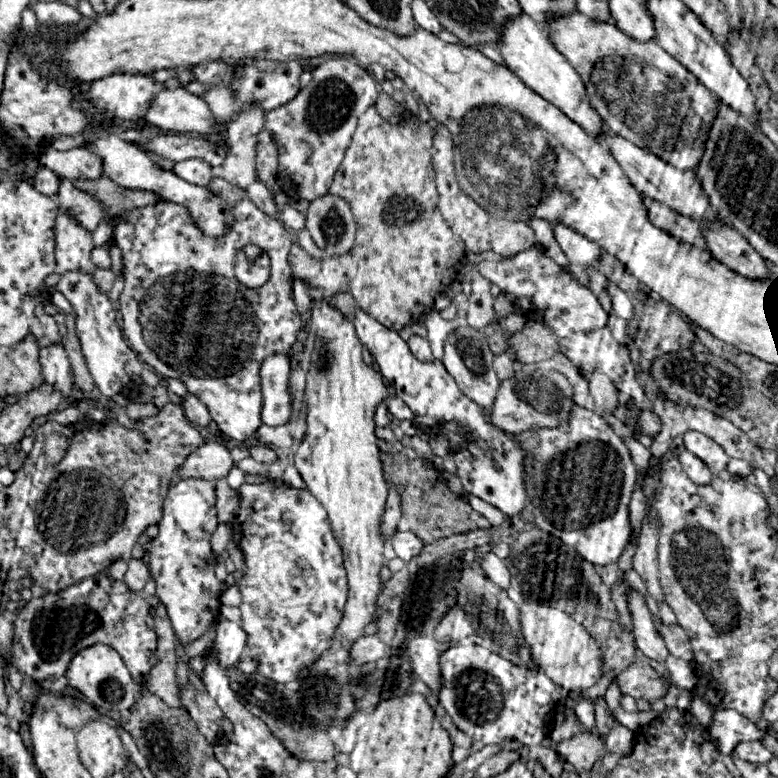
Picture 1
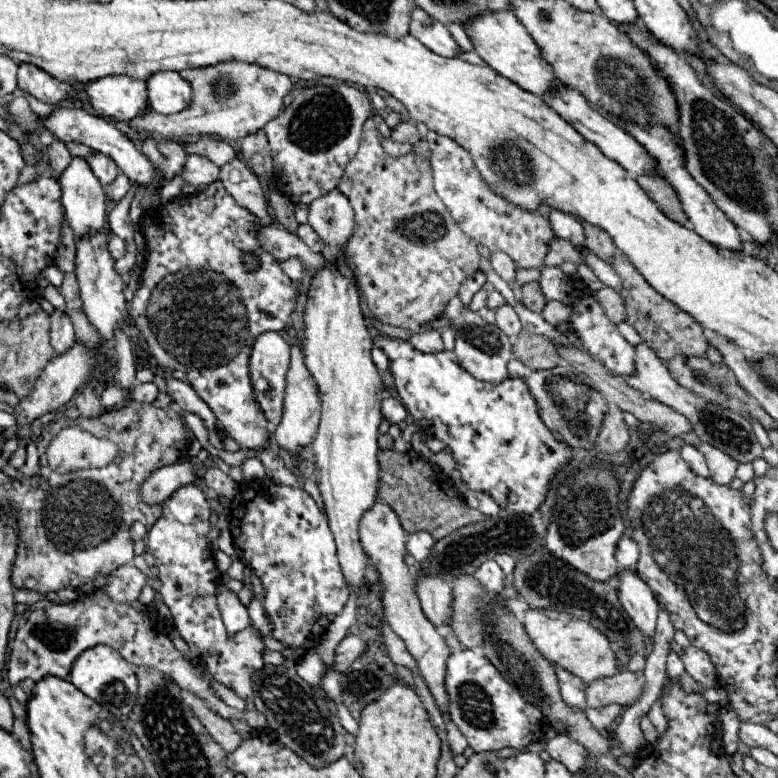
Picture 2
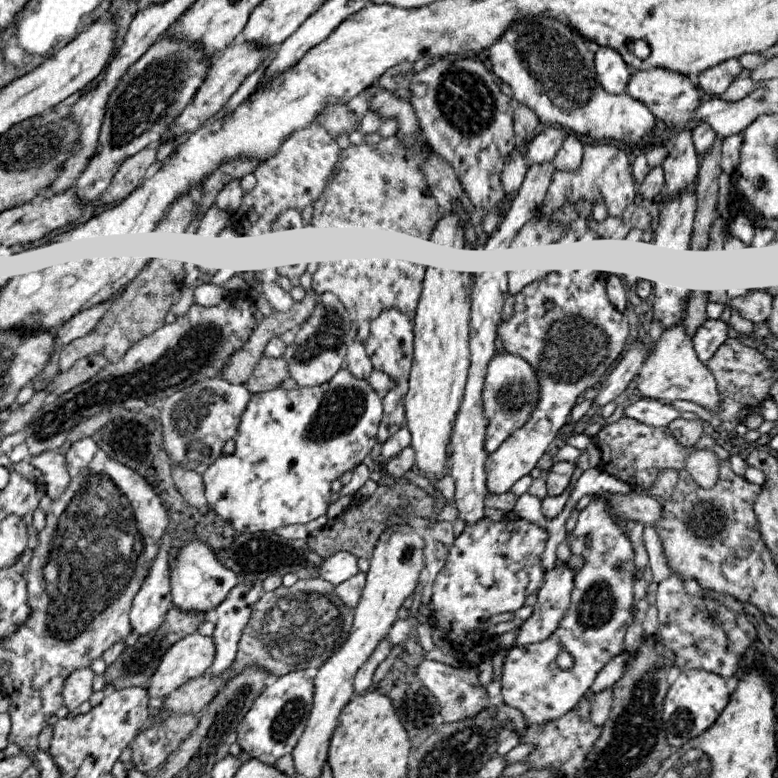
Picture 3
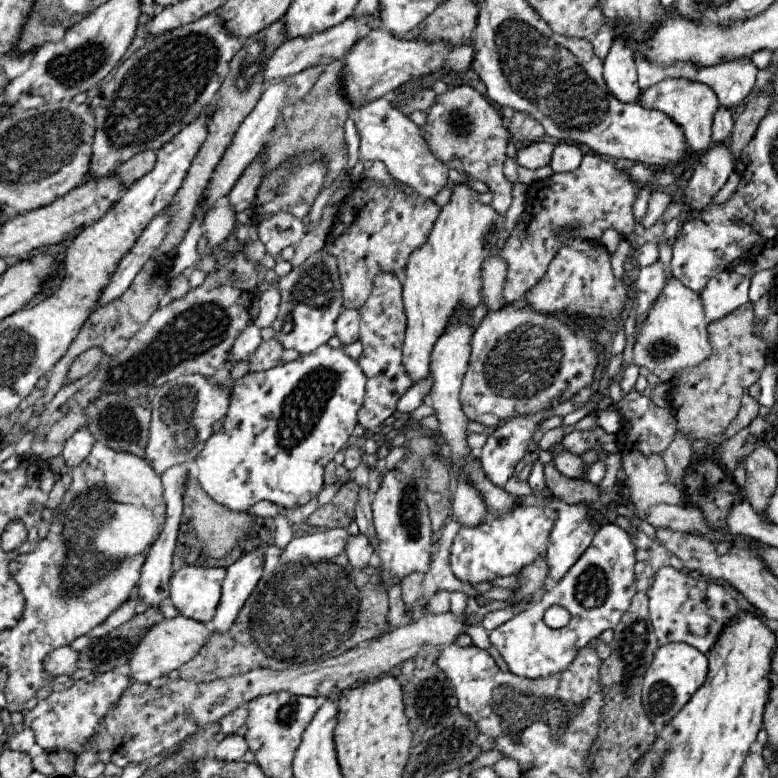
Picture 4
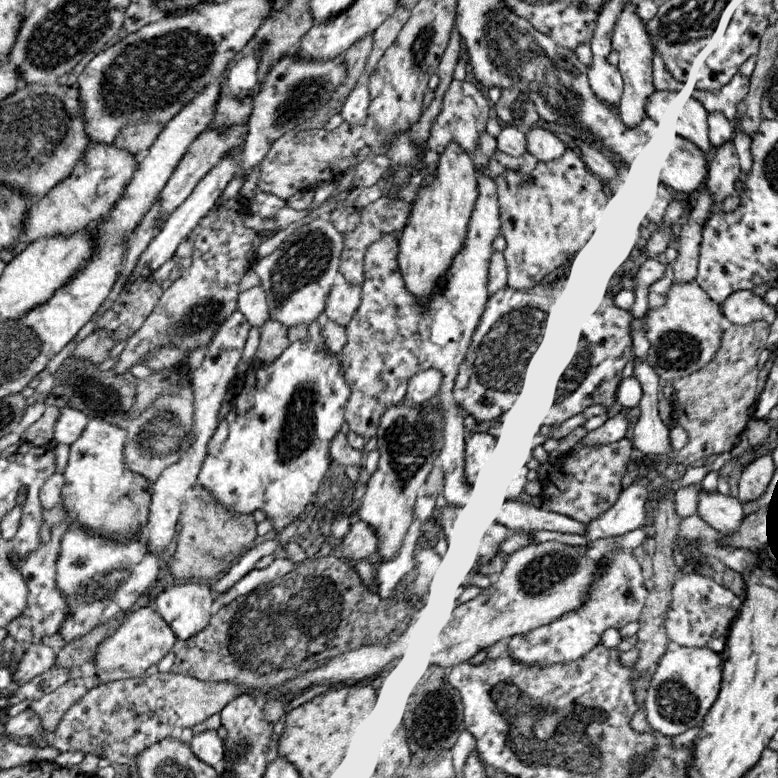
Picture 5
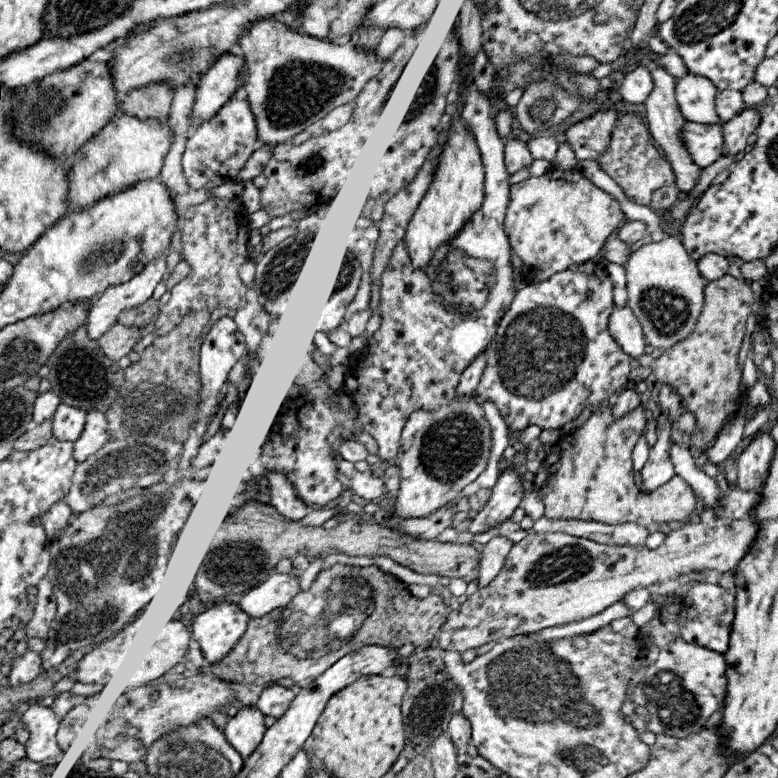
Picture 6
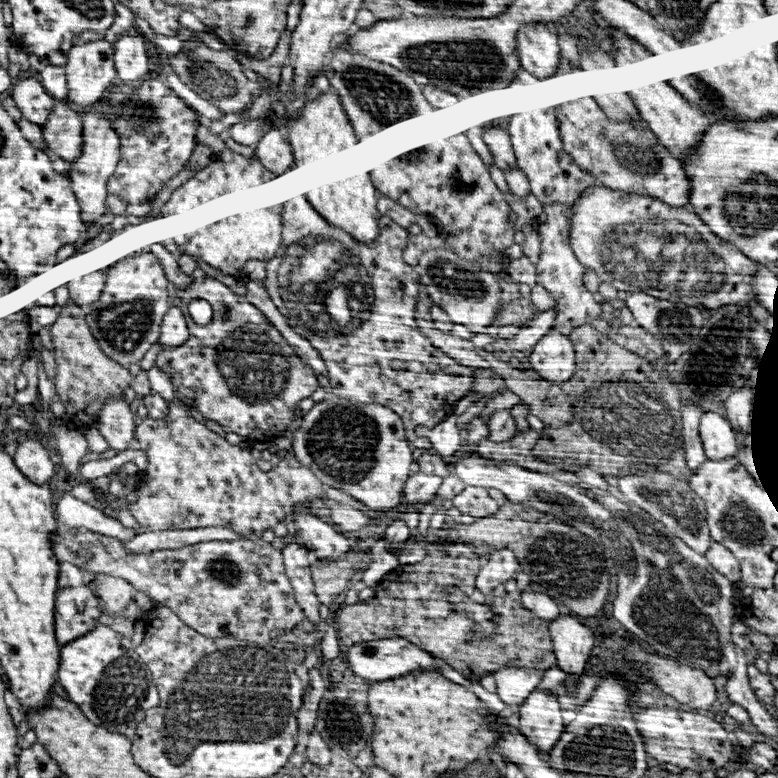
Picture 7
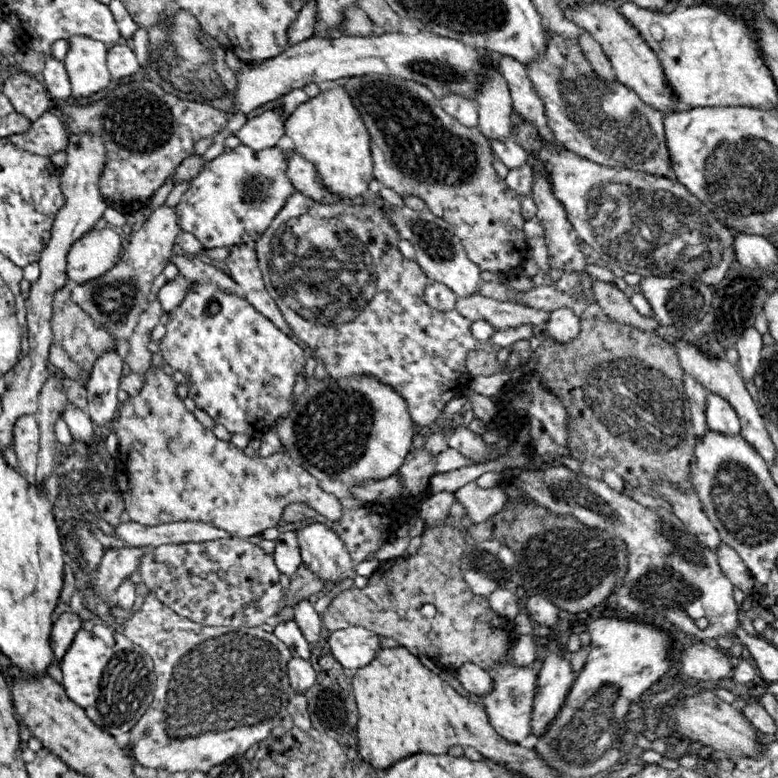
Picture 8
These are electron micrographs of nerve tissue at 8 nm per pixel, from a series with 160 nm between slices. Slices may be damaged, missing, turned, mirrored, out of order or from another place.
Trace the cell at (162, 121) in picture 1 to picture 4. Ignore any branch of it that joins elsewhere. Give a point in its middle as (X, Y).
(620, 74)

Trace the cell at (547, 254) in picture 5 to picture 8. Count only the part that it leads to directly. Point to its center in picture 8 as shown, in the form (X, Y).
(232, 199)

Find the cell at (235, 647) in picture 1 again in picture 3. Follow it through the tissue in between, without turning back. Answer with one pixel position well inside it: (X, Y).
(554, 597)

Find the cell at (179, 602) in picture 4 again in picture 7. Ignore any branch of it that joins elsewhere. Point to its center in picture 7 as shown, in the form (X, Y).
(573, 642)

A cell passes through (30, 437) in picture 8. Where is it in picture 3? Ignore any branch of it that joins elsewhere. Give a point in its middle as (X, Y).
(775, 525)

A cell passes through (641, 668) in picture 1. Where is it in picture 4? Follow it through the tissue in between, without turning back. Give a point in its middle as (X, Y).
(305, 612)

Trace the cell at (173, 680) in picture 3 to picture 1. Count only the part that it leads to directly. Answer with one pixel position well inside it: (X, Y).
(564, 649)

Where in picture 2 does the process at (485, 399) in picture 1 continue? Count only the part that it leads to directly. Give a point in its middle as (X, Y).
(484, 349)

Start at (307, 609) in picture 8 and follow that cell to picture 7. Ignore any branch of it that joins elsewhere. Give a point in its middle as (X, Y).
(297, 561)

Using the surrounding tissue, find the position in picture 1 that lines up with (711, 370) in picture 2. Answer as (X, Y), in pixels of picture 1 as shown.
(708, 373)

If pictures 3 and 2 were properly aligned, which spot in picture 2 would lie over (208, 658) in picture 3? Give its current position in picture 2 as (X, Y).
(570, 645)

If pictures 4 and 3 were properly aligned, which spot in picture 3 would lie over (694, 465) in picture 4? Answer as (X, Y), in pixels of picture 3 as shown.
(692, 469)

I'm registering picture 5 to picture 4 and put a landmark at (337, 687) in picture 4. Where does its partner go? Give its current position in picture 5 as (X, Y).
(303, 699)

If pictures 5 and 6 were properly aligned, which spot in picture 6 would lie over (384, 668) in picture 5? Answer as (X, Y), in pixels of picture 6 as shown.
(410, 659)

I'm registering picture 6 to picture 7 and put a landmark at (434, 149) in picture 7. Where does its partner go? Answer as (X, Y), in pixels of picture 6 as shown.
(342, 139)

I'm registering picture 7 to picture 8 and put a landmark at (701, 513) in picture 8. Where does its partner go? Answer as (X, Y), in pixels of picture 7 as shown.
(697, 528)

